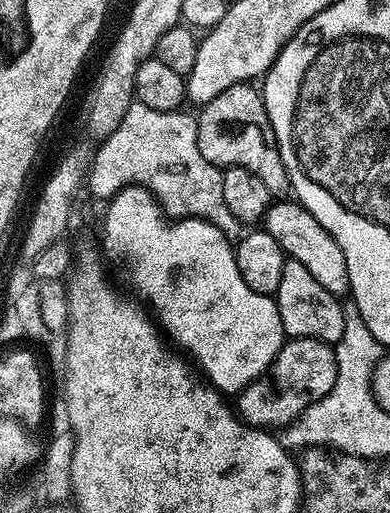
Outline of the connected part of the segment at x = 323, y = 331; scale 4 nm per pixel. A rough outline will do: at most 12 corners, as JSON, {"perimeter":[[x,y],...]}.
{"perimeter":[[301,261],[284,262],[284,336],[334,345],[343,303]]}

